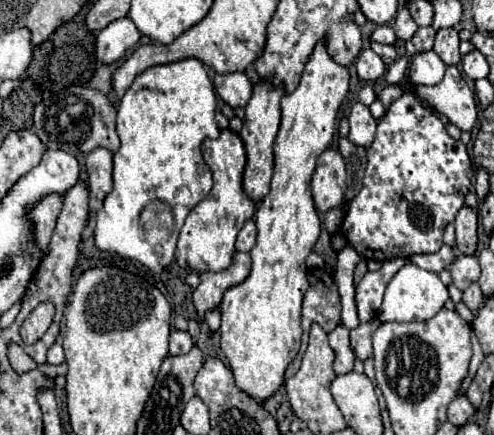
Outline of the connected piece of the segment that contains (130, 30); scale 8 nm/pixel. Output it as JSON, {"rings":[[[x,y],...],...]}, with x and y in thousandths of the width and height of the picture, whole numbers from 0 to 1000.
{"rings":[[[259,39],[227,48],[194,85],[194,136],[211,149],[227,149],[243,140],[251,122],[279,99],[279,90],[283,76]]]}

